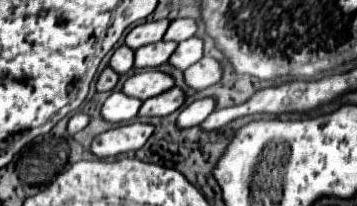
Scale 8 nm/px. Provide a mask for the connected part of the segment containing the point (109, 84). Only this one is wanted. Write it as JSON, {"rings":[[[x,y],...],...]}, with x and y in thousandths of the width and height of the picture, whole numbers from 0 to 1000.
{"rings":[[[297,325],[297,335],[280,354],[275,393],[269,393],[269,442],[275,442],[275,451],[286,451],[286,442],[314,442],[314,432],[325,422],[325,403],[331,403],[331,354],[319,354],[308,325]]]}

